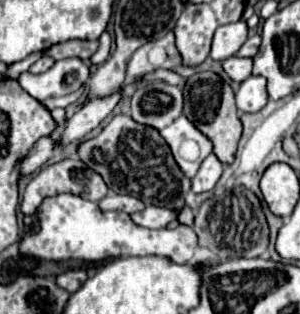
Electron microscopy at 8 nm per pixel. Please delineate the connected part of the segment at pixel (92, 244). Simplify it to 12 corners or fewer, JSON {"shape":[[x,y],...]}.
{"shape":[[73,193],[41,203],[19,251],[47,261],[193,261],[187,225],[145,229]]}

